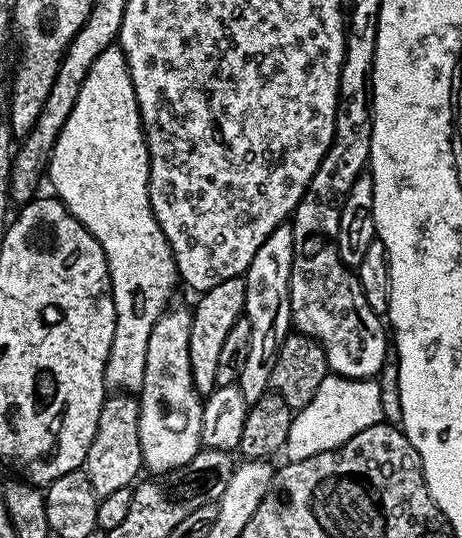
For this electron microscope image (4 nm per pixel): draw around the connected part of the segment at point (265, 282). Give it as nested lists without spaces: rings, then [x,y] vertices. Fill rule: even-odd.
[[[286,223],[275,227],[267,239],[263,239],[263,247],[255,251],[255,259],[251,259],[249,269],[245,274],[245,290],[247,299],[245,300],[244,316],[251,323],[251,347],[247,347],[247,363],[243,363],[243,371],[235,383],[243,391],[243,399],[253,405],[265,393],[270,392],[271,371],[275,371],[275,359],[279,359],[279,347],[283,339],[291,332],[291,303],[289,302],[289,284],[291,283],[291,263],[295,255],[295,239],[293,238],[292,224]]]

